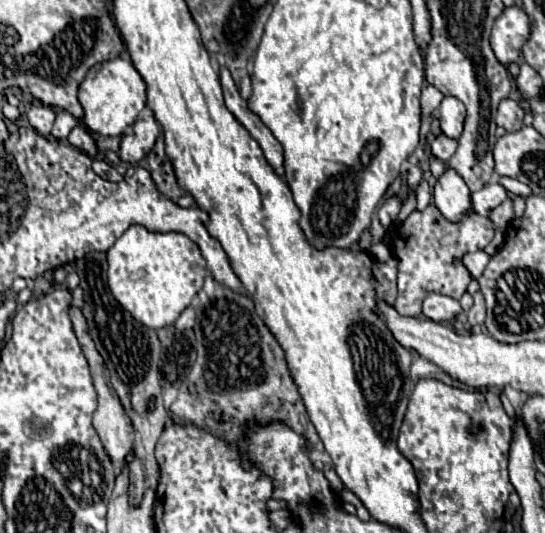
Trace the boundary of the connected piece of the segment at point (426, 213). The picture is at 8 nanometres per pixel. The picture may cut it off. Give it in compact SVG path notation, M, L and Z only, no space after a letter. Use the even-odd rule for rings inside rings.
M434 205L426 207L424 211L412 211L408 215L408 219L402 225L398 225L398 231L392 235L392 241L390 241L392 255L398 261L398 299L394 303L394 309L406 317L420 317L422 301L428 293L442 293L442 295L460 299L466 293L468 283L472 281L470 273L462 265L462 255L468 251L484 249L492 241L492 237L494 237L494 223L488 217L480 217L474 211L464 213L462 221L458 221L458 223L448 221L442 213L438 213L438 209Z

